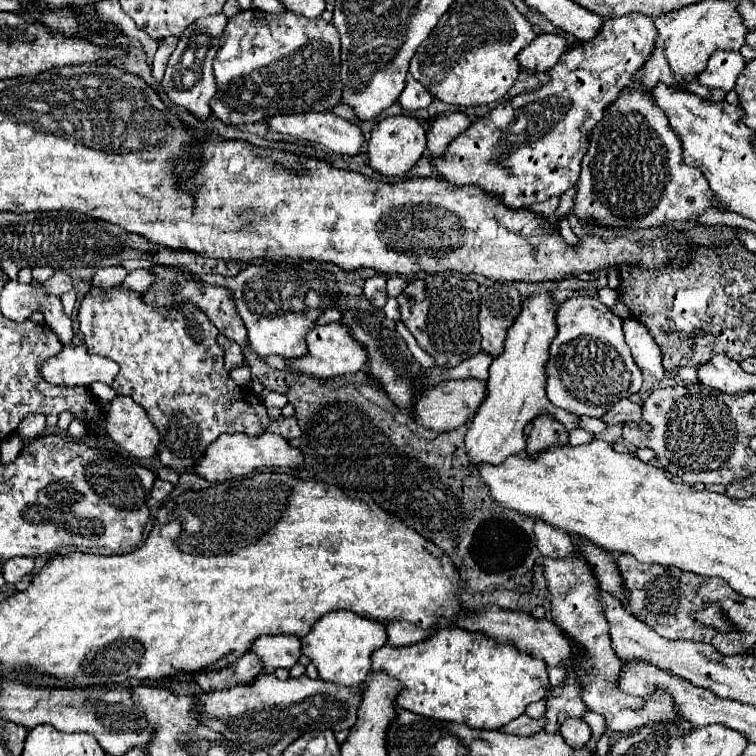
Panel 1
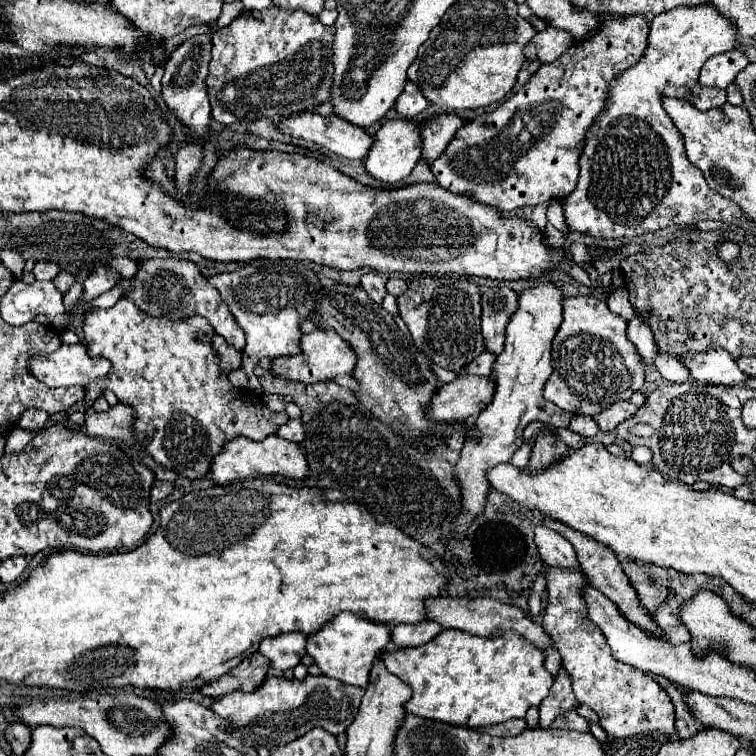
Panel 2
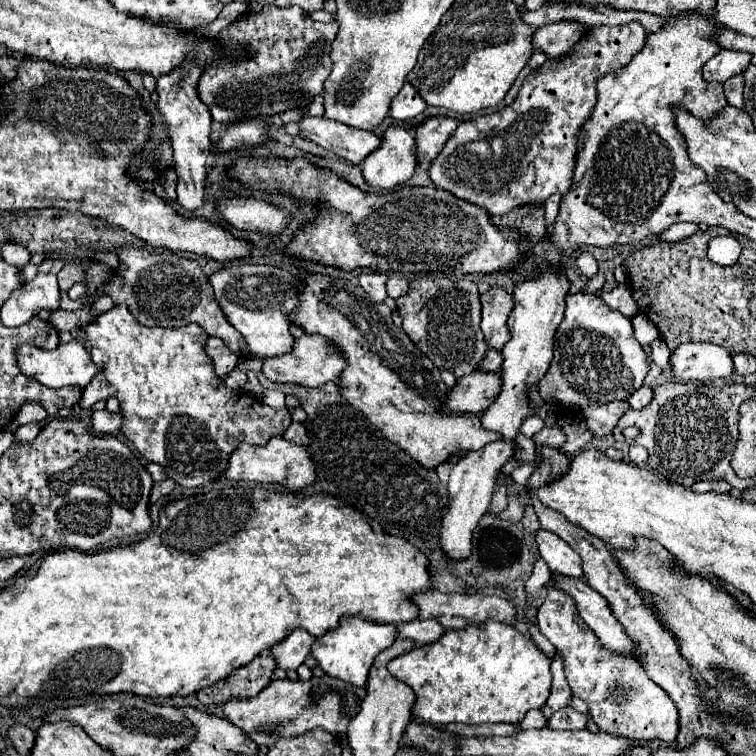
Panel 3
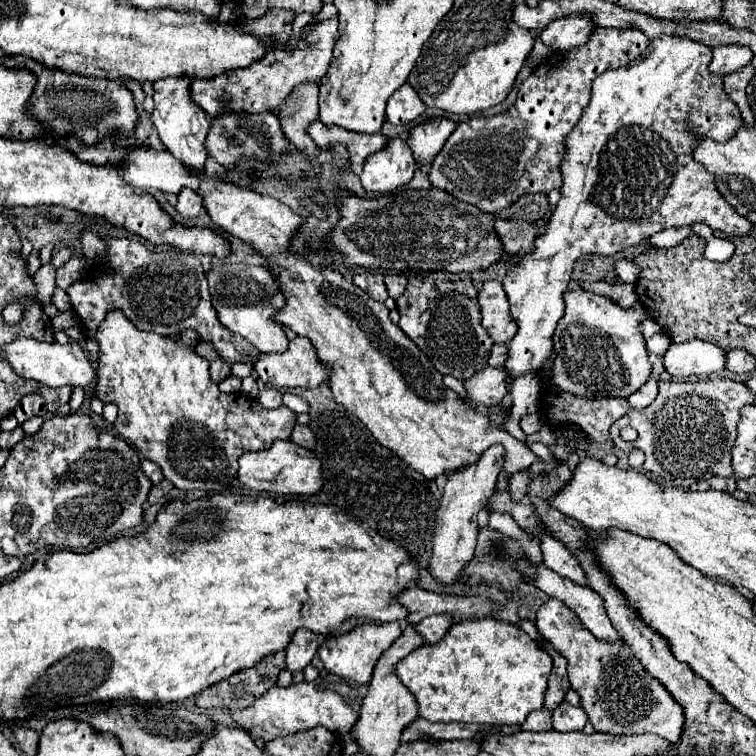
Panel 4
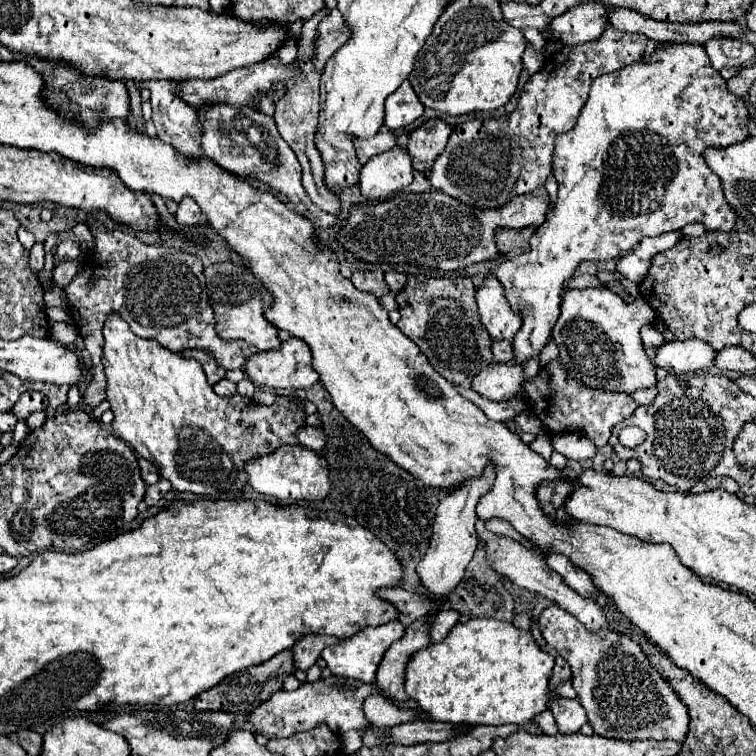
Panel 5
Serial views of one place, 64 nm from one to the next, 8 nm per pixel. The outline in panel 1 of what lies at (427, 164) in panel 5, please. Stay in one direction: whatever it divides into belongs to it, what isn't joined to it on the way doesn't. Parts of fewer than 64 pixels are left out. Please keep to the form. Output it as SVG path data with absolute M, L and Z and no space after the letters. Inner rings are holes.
M452 112L452 114L442 114L432 118L426 130L426 150L429 157L433 159L444 154L444 150L454 140L454 136L464 132L468 126L470 126L470 118L462 112Z

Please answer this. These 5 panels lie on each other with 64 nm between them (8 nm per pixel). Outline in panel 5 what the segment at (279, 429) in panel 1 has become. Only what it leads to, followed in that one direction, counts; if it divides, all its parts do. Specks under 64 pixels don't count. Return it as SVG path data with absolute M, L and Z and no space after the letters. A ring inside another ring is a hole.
M312 426L300 428L298 440L300 440L302 446L306 446L308 450L314 450L314 452L320 452L320 448L326 446L326 434L324 434L324 430L312 428Z

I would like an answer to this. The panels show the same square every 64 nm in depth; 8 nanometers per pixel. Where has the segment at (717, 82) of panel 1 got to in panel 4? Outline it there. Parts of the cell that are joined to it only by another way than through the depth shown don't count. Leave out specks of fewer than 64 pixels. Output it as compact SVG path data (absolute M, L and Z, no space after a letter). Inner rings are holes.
M740 44L714 46L714 48L712 48L710 70L712 70L716 76L726 76L726 74L736 72L736 70L740 70L742 66L746 66L752 58L754 58L752 50L748 50L746 46L740 46Z

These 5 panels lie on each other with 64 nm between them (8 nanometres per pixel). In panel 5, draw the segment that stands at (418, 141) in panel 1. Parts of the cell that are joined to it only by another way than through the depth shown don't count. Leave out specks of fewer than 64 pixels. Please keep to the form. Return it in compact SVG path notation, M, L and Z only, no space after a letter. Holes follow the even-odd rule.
M404 148L374 156L360 170L360 192L368 200L386 200L390 194L406 188L412 182L412 162Z

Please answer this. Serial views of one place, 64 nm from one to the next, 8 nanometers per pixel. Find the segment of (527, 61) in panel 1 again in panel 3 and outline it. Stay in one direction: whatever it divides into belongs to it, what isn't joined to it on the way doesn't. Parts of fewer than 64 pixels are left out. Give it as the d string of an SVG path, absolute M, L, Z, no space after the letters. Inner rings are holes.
M560 20L534 32L534 50L542 50L548 56L560 56L568 52L586 34L586 26L578 20Z

